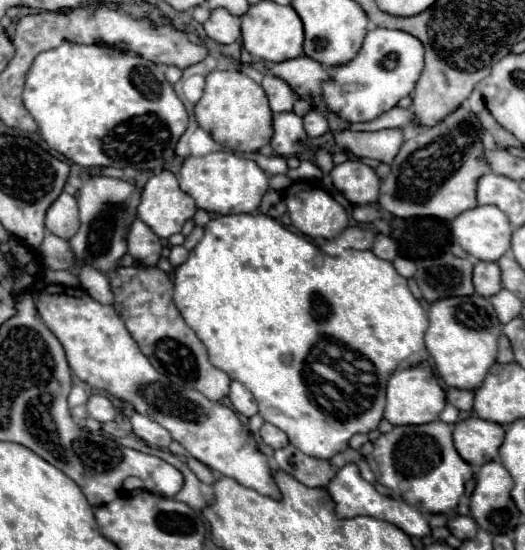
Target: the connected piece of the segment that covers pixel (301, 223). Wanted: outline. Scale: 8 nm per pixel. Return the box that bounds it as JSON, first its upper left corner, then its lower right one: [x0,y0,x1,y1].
[286,181,348,239]

